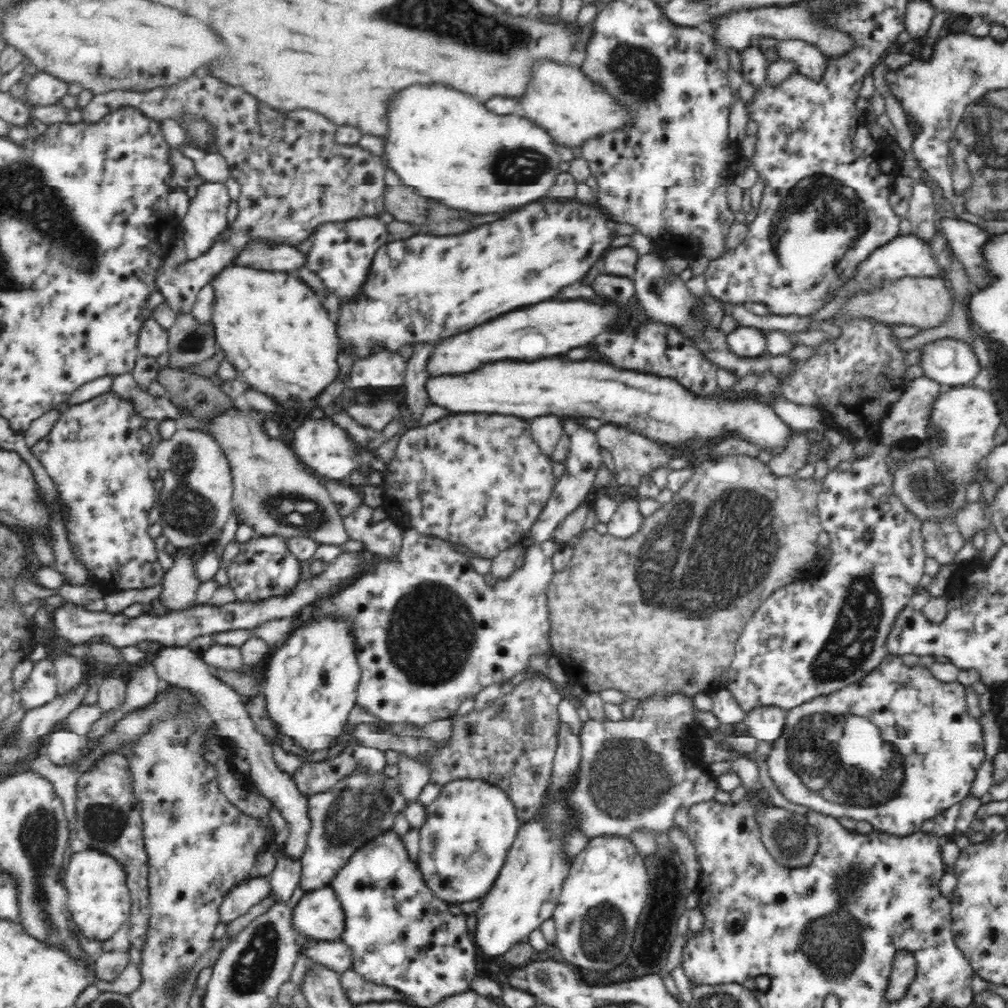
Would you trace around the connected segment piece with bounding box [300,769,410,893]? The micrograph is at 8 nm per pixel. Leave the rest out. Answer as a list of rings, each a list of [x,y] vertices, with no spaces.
[[[360,769],[348,773],[329,789],[306,796],[306,814],[310,828],[300,859],[300,887],[305,892],[329,887],[332,879],[347,864],[358,849],[377,836],[394,828],[396,814],[405,812],[409,805],[400,789],[398,776],[389,778],[383,771],[372,773]]]

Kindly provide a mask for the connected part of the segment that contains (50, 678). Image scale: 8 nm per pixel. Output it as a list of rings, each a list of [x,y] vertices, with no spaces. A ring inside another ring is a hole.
[[[52,657],[34,662],[26,682],[20,686],[20,707],[26,711],[40,708],[57,696],[57,682]]]

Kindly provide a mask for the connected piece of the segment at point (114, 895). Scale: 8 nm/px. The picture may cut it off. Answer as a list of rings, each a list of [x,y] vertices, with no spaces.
[[[88,848],[73,853],[64,883],[68,888],[68,908],[86,938],[99,941],[112,939],[113,934],[121,930],[122,924],[129,921],[133,903],[127,875],[122,864],[108,853]]]

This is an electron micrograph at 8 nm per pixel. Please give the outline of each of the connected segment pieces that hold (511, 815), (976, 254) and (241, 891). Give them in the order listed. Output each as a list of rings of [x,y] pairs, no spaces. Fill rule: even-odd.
[[[456,779],[446,783],[438,793],[438,796],[425,807],[427,815],[425,816],[424,824],[419,828],[420,839],[420,854],[418,858],[417,868],[422,874],[422,879],[426,883],[426,887],[430,889],[430,893],[440,901],[447,904],[462,905],[464,902],[474,902],[474,900],[484,900],[493,888],[494,882],[498,879],[499,873],[502,871],[508,856],[508,850],[512,846],[513,840],[517,835],[519,826],[522,822],[516,816],[514,805],[508,798],[508,795],[498,786],[488,783],[480,779]]]
[[[942,217],[938,228],[946,236],[955,257],[964,263],[964,269],[974,283],[974,288],[983,287],[991,278],[983,268],[981,248],[991,235],[982,227],[961,218]]]
[[[264,877],[250,879],[234,887],[218,907],[219,923],[229,925],[238,916],[246,914],[252,906],[270,897],[271,893],[270,882]]]

